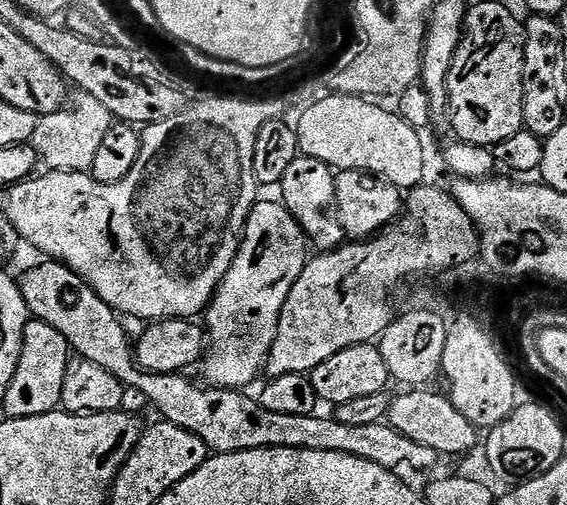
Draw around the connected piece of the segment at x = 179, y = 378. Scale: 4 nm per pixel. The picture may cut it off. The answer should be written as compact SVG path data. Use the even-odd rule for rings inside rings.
M50 259L40 267L26 271L18 284L26 299L28 312L35 320L50 323L50 327L64 336L75 352L76 349L80 352L77 354L83 360L106 367L106 371L110 371L110 375L117 377L126 387L146 394L163 420L198 435L198 439L202 439L213 454L255 449L334 451L378 463L378 467L393 471L400 471L405 465L420 473L442 461L441 454L430 447L422 447L422 443L414 443L414 439L406 439L406 435L387 423L350 427L346 423L338 423L332 415L277 415L274 411L266 411L255 396L247 397L249 394L239 389L218 389L204 383L195 385L188 375L180 373L144 372L136 361L130 337L128 341L123 325L125 322L63 261Z

